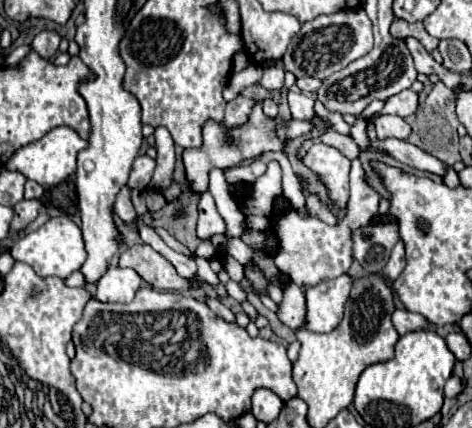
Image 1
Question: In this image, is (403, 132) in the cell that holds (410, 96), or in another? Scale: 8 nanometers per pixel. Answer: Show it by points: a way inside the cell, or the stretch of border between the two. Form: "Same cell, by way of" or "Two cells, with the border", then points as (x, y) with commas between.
Two cells, with the border (375, 119), (382, 115), (397, 115), (398, 117), (402, 117), (402, 119), (406, 120)

